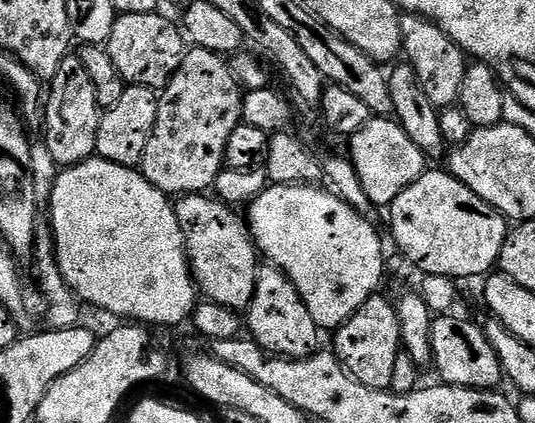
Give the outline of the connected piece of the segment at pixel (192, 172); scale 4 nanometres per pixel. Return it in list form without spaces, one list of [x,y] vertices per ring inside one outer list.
[[[191,46],[182,59],[180,69],[176,69],[158,95],[158,116],[152,137],[148,137],[148,149],[144,149],[140,168],[142,176],[167,197],[209,192],[225,164],[228,141],[242,122],[243,98],[244,88],[234,75],[233,66],[215,51]]]

